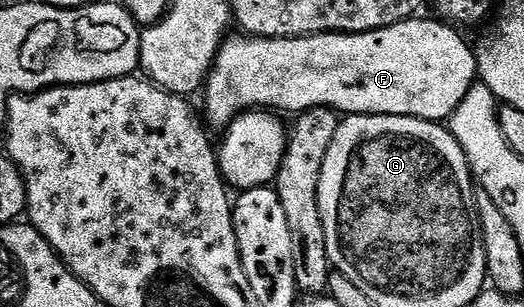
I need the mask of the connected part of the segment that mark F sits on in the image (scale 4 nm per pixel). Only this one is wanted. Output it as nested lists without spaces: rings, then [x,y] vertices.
[[[414,16],[405,19],[404,22],[397,22],[387,28],[378,30],[368,30],[362,34],[308,34],[302,38],[254,38],[252,36],[240,36],[241,38],[226,37],[221,44],[221,50],[217,54],[217,59],[213,62],[213,69],[209,72],[209,77],[205,79],[203,95],[205,94],[205,114],[209,117],[208,125],[229,127],[239,114],[246,113],[254,108],[268,108],[273,112],[282,112],[281,110],[293,110],[300,112],[302,110],[313,110],[316,106],[328,106],[342,115],[350,114],[390,114],[391,116],[411,116],[412,118],[422,118],[428,122],[444,123],[452,118],[453,114],[463,104],[467,92],[478,81],[477,56],[472,45],[469,46],[461,39],[460,29],[446,24],[444,21],[436,20],[432,22],[429,18]]]

